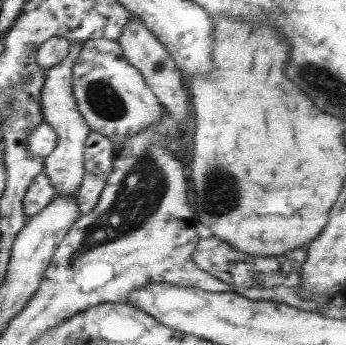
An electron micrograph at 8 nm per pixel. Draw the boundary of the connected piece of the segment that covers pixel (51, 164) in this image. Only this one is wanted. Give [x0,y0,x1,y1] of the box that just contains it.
[41,40,91,196]

